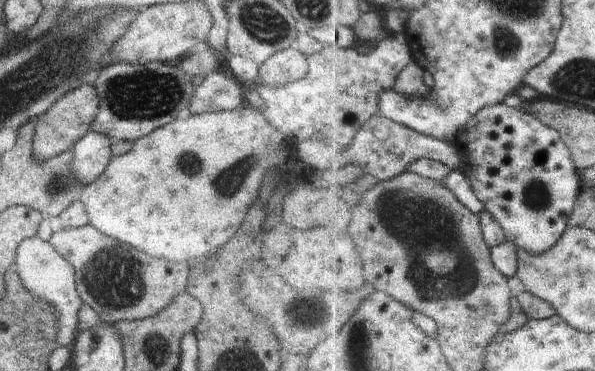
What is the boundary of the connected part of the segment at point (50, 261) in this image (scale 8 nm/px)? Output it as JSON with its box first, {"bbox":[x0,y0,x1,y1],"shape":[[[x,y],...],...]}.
{"bbox":[16,237,82,348],"shape":[[[40,237],[26,239],[18,245],[18,255],[16,255],[16,273],[24,281],[26,289],[32,295],[38,295],[40,299],[52,303],[56,307],[58,315],[58,331],[56,331],[56,343],[59,347],[71,348],[76,333],[78,331],[78,313],[82,307],[82,301],[76,293],[74,285],[74,269],[66,267],[66,261],[58,257],[54,247],[50,243],[44,243]]]}

